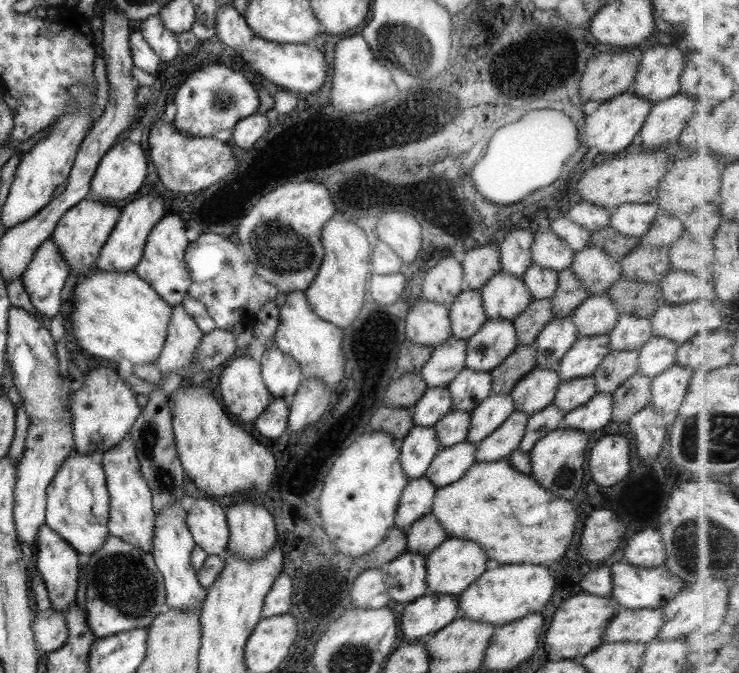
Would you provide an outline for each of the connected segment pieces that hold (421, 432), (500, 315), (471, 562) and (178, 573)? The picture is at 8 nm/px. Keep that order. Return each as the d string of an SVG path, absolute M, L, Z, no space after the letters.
M433 426L411 427L399 442L399 463L408 480L424 476L441 448Z
M501 270L479 289L485 317L488 320L513 321L531 302L531 294L521 277Z
M446 538L436 546L428 555L425 561L425 592L424 594L451 594L456 596L461 594L471 582L479 578L485 572L485 561L487 556L479 548L479 544L469 540L459 540L459 538Z
M173 501L167 507L159 510L155 516L154 537L151 537L150 555L151 558L154 558L155 566L163 577L167 610L193 611L197 607L201 608L203 599L207 594L206 589L199 584L196 572L189 562L192 548L196 544L185 524L186 513L179 501Z

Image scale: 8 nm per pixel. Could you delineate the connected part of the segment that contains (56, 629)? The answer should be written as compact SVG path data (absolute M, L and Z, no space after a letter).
M52 611L45 618L36 617L31 623L35 648L41 652L51 653L65 644L68 628L64 616Z

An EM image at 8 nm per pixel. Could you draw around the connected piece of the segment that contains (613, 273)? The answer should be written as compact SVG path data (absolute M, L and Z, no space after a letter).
M585 246L574 252L568 268L589 295L606 293L622 276L620 262L595 246Z

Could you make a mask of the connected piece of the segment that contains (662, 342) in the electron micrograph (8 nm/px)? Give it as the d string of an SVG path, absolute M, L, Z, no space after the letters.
M652 337L645 342L638 352L638 374L651 380L664 372L666 368L675 365L678 347L665 338Z

